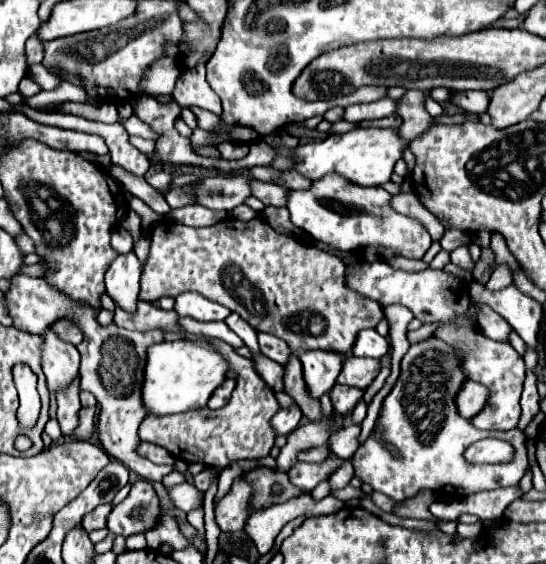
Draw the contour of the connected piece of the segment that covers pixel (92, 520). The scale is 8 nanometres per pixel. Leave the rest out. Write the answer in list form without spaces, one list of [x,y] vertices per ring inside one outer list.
[[[99,505],[93,513],[85,515],[85,523],[83,523],[83,529],[87,533],[95,531],[95,529],[105,529],[107,525],[107,515],[111,513],[111,505]]]

